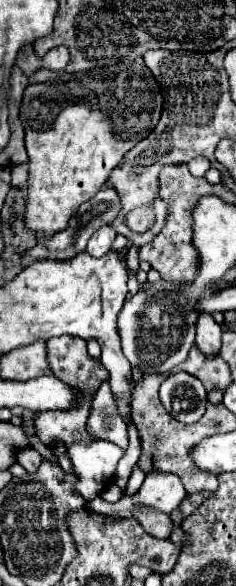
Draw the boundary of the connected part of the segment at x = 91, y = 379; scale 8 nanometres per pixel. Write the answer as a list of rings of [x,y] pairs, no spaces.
[[[53,337],[47,341],[47,353],[51,371],[67,385],[95,393],[103,381],[109,380],[109,373],[103,365],[87,355],[87,345],[81,337]]]

